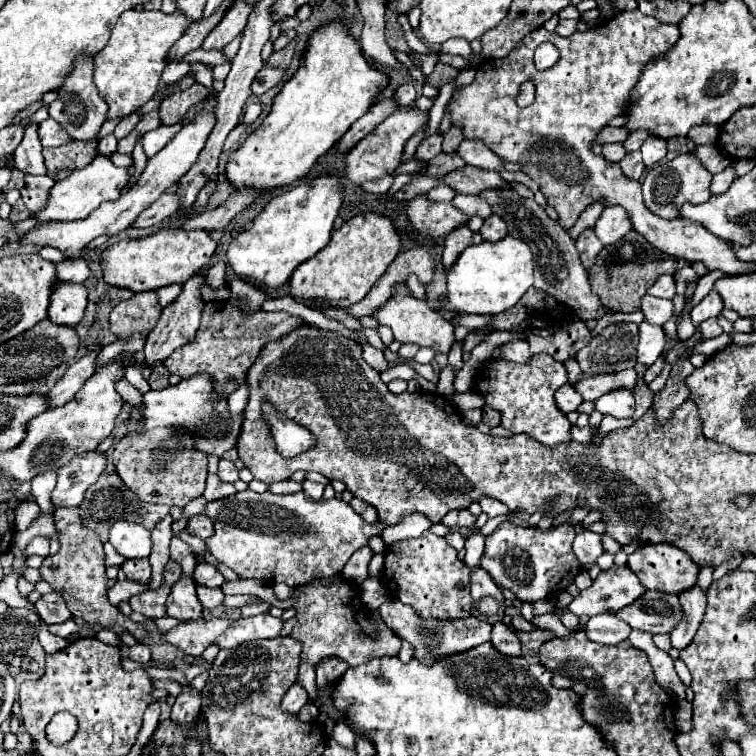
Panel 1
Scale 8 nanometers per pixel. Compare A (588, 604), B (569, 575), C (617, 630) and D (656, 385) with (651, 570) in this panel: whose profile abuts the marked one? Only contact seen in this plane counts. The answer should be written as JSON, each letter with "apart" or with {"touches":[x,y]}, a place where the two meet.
{"A":{"touches":[637,577]},"B":"apart","C":"apart","D":"apart"}

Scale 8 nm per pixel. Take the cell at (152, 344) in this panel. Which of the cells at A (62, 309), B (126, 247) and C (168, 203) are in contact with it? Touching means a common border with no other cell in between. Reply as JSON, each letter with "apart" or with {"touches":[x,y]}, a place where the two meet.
{"A":"apart","B":{"touches":[190,278]},"C":"apart"}

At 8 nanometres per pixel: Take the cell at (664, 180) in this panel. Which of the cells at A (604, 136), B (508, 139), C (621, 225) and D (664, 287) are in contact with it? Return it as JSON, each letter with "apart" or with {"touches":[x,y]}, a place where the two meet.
{"A":"apart","B":{"touches":[651,211]},"C":"apart","D":"apart"}

